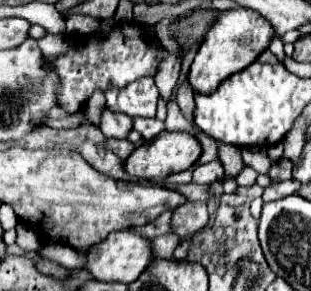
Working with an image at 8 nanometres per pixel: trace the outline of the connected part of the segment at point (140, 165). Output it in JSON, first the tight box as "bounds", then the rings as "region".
{"bounds":[125,132,201,180],"region":[[[161,132],[161,136],[135,148],[125,170],[145,180],[163,180],[193,166],[201,156],[201,144],[187,132]]]}

